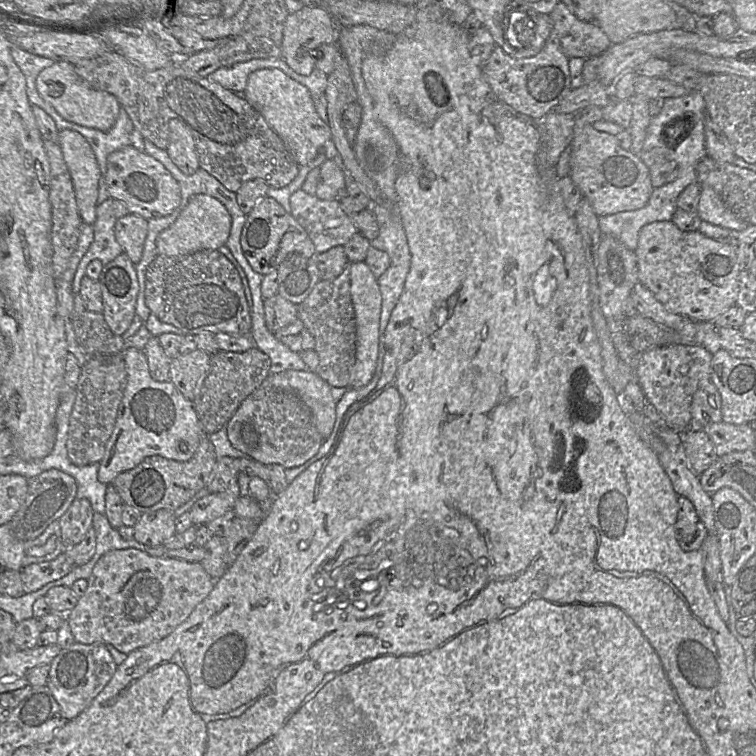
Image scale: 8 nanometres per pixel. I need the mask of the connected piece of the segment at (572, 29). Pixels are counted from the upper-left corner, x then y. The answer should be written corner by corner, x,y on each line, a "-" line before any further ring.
561,1
552,10
550,19
569,59
600,56
612,44
597,23
579,20

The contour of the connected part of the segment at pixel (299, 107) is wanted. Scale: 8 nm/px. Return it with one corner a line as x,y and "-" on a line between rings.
277,68
252,72
248,77
243,98
263,116
300,167
314,160
319,149
331,139
330,126
318,115
309,90

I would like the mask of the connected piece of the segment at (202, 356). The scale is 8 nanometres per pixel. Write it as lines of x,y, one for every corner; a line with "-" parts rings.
200,349
180,353
171,361
170,381
182,393
193,401
209,374
211,354

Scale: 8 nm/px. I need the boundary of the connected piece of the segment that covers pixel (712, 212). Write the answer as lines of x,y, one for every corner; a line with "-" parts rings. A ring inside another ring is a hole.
700,186
698,216
702,221
723,228
742,231
749,224
732,213
721,197
709,186

